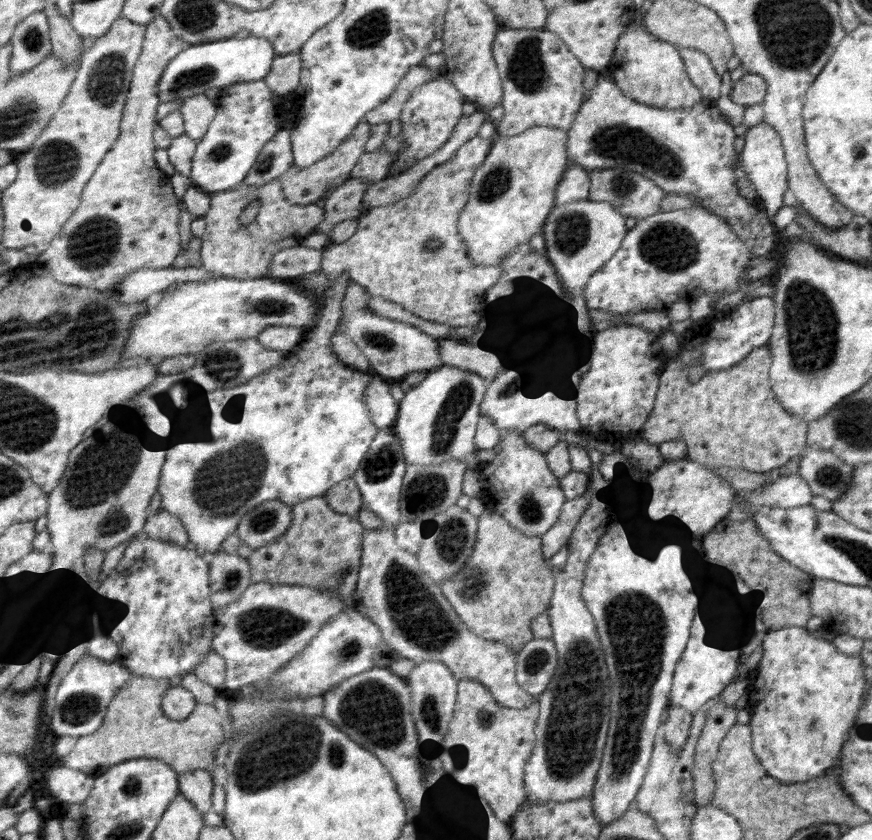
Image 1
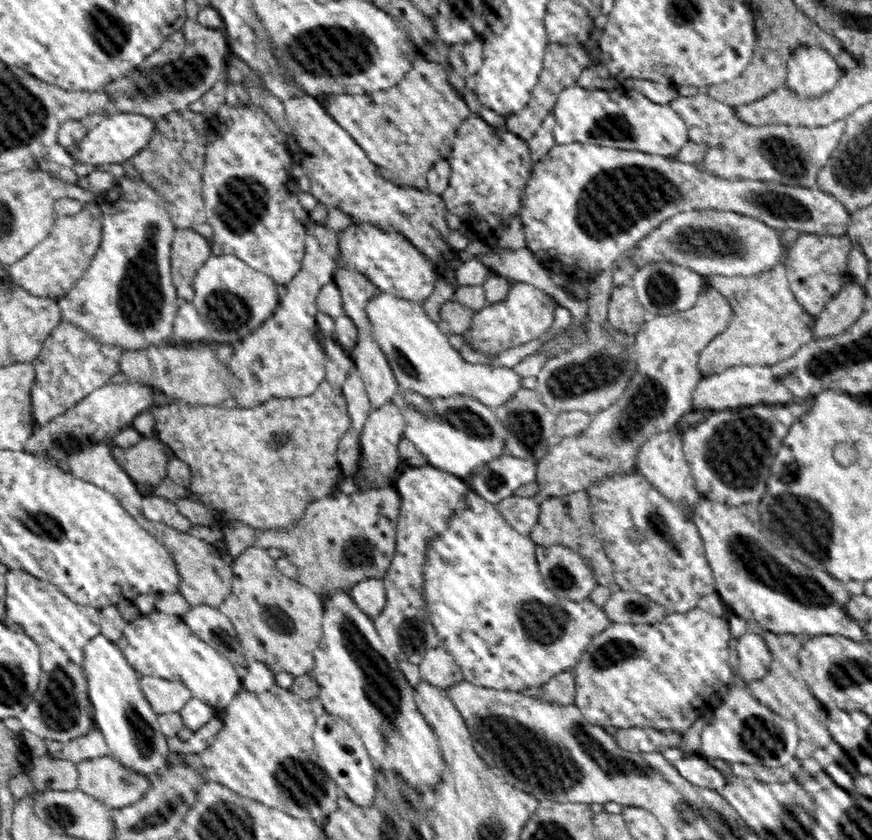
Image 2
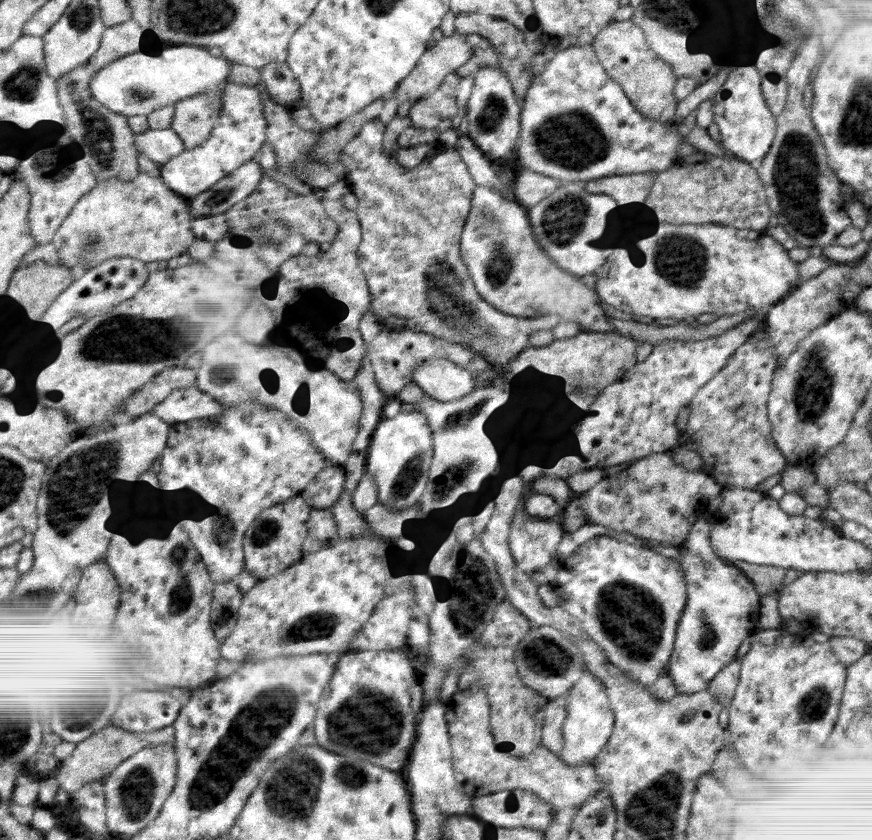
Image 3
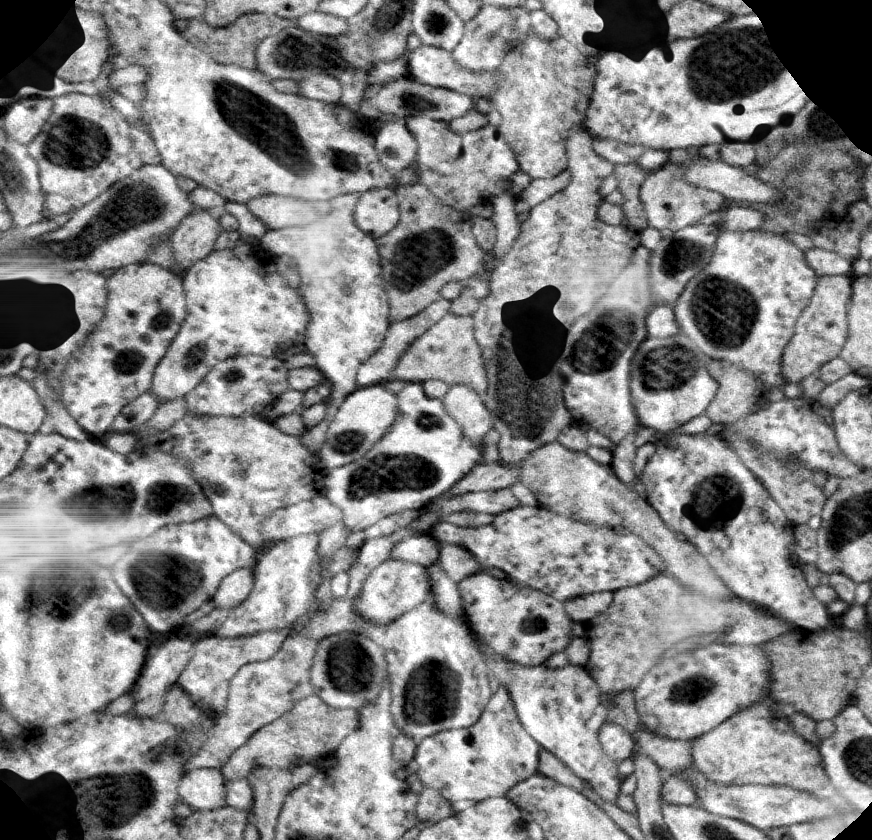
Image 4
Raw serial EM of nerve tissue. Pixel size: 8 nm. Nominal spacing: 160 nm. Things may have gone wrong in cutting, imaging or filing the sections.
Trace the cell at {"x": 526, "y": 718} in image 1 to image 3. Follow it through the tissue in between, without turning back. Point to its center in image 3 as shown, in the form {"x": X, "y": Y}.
{"x": 483, "y": 770}

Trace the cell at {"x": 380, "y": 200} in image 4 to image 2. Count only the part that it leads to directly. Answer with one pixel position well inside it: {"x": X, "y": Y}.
{"x": 370, "y": 594}

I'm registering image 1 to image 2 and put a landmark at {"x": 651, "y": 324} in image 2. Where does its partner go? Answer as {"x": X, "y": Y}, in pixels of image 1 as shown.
{"x": 506, "y": 645}

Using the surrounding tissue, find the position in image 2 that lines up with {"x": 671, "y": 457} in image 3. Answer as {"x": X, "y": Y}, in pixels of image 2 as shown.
{"x": 445, "y": 182}

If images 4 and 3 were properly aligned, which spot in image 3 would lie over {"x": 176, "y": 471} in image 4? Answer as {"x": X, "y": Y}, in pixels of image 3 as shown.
{"x": 293, "y": 643}

